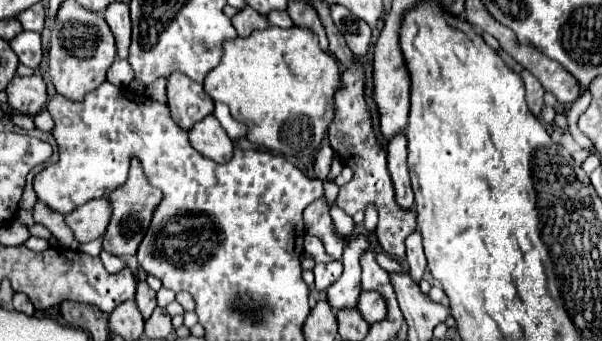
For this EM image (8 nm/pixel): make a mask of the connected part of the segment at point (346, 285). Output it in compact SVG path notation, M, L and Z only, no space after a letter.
M359 235L353 237L351 243L345 247L343 253L343 275L327 289L327 303L333 309L351 309L357 305L359 301L359 293L361 293L361 265L359 265L359 257L361 251L367 251L369 241L367 237Z

